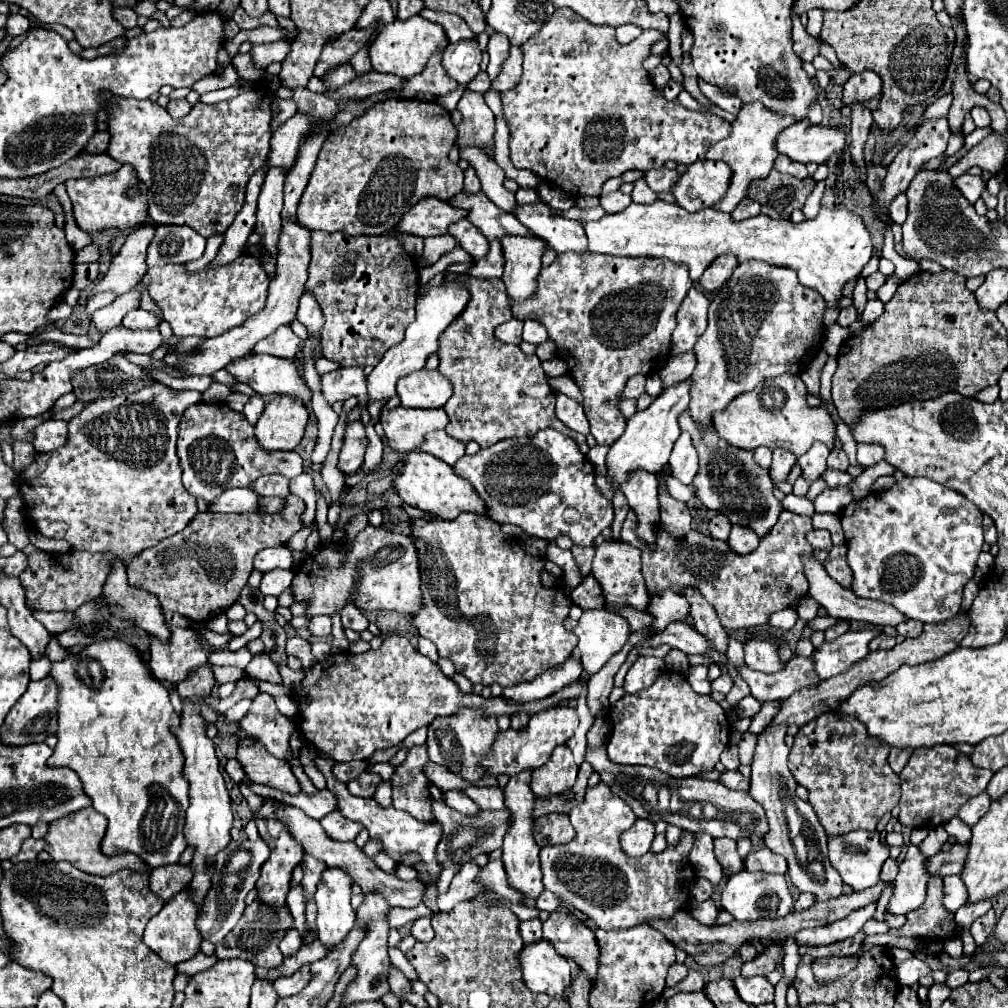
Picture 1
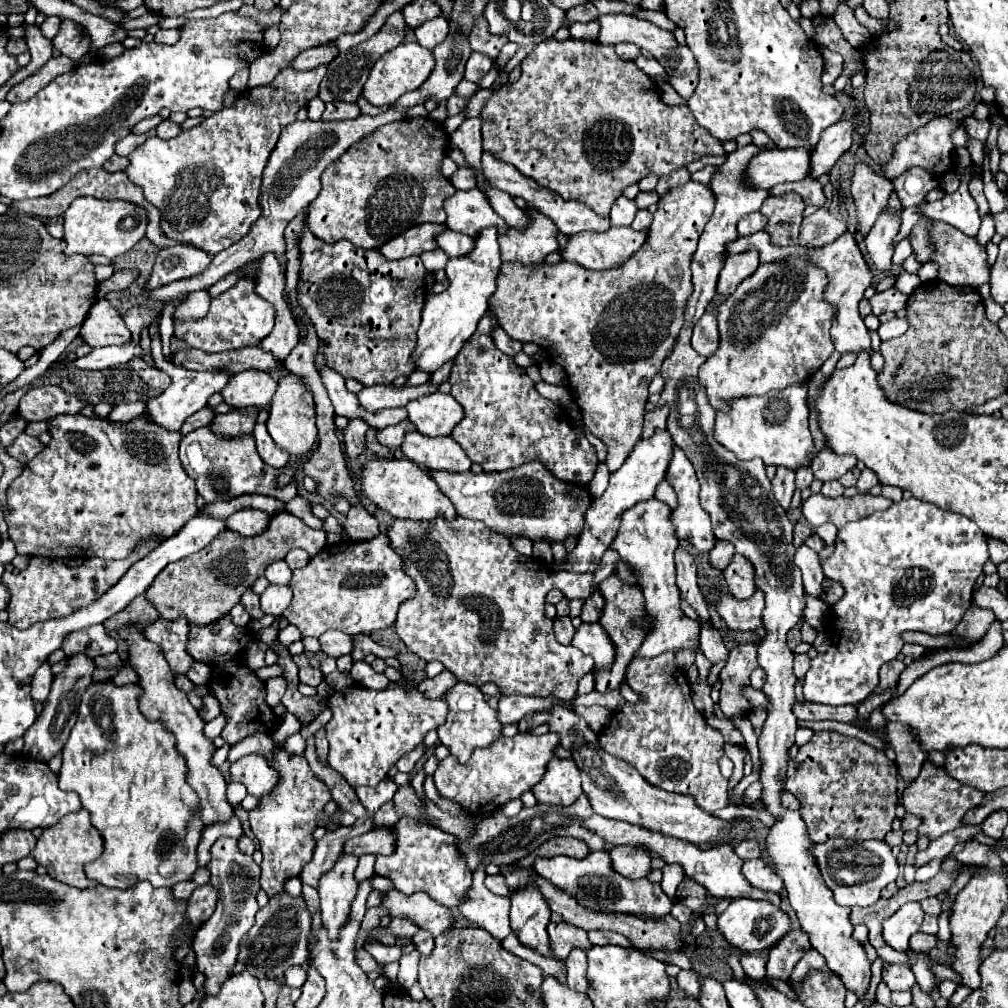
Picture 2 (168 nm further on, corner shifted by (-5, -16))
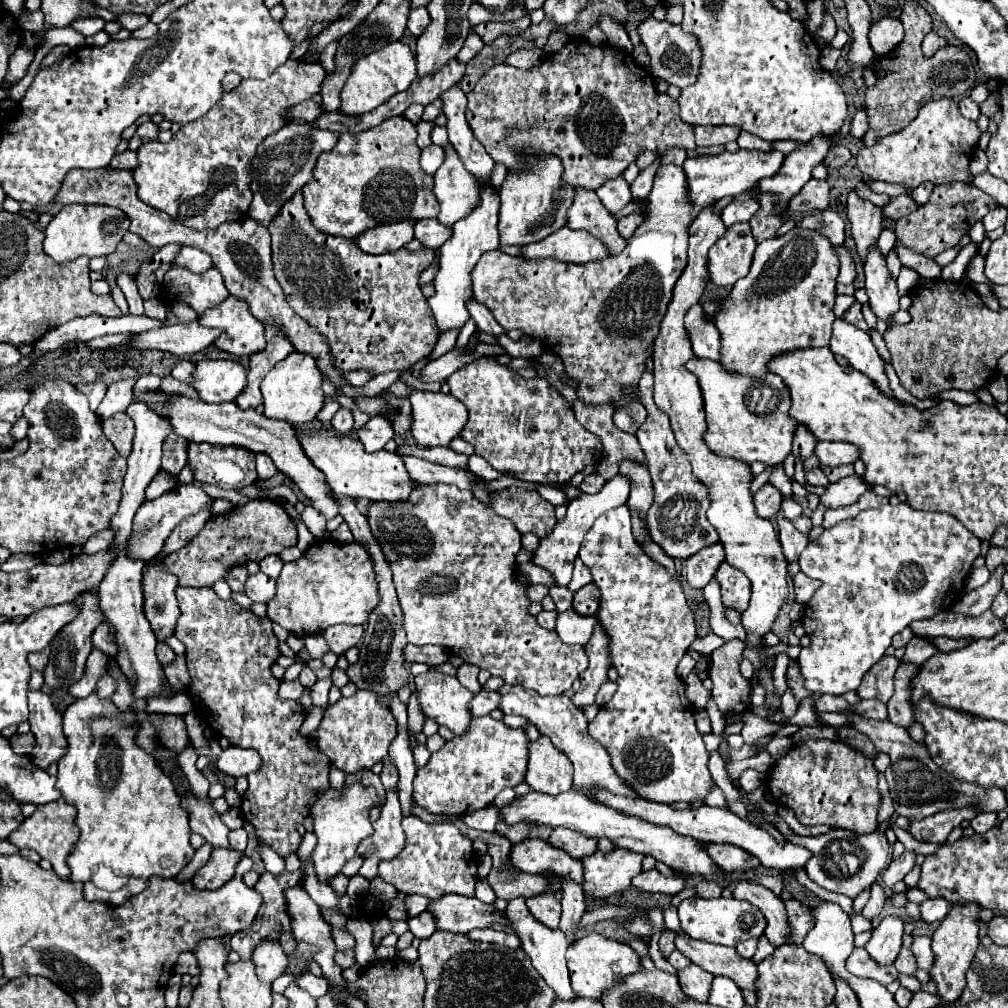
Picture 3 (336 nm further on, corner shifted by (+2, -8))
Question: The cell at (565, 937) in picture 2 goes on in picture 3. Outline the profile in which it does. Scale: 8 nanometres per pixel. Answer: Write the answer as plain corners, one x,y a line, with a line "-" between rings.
547,890
543,894
531,896
525,900
529,912
545,926
549,928
557,928
559,926
559,918
561,918
561,902
555,898
553,890

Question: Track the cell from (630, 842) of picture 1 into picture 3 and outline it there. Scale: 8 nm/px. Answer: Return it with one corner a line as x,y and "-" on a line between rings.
621,848
609,854
597,850
593,856
581,858
585,900
597,902
625,892
631,880
641,872
643,858
645,856

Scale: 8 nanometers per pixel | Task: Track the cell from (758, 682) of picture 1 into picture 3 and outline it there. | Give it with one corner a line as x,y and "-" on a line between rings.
849,714
849,720
853,722
853,728
857,728
859,732
863,732
865,736
871,738
873,746
877,752
885,752
891,758
889,768
885,770
887,782
889,782
889,790
893,796
893,804
895,804
895,812
899,816
911,818
911,820
921,820
929,814
941,812
941,810
951,810
951,808
967,808
967,806
975,806
977,812
1001,812
1007,808
1007,798
1005,798
1005,790
999,786
979,786
979,784
971,784
971,782
963,782
955,776
949,776
949,772
945,772
943,768
939,768
933,758
929,756
925,744
915,742
909,732
901,726
895,726
889,720
877,722
877,720
865,720
859,714

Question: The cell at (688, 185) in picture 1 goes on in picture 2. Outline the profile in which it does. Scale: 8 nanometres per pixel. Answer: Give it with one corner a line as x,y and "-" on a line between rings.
688,182
680,188
672,188
672,192
668,192
664,198
660,198
658,202
658,210
654,212
654,222
650,226
650,232
648,232
648,244
644,244
644,248
640,248
640,252
636,252
636,256
632,256
632,260
628,260
628,264
624,264
624,268
610,268
610,270
586,270
584,266
576,264
576,262
560,262
556,266
550,266
550,264
542,264
540,268
516,268
516,264
502,264
500,268
500,280
498,280
498,290
494,292
492,300
488,302
492,310
496,310
496,316
498,316
498,322
500,322
500,328
504,328
508,332
510,338
514,340
520,340
520,342
536,342
538,346
542,346
548,354
548,358
556,364
560,364
566,372
566,380
568,380
568,390
574,398
574,402
578,404
578,408
582,410
582,420
584,420
584,426
596,436
600,438
606,448
608,448
608,454
606,454
606,466
610,468
610,472
614,472
616,468
620,468
624,464
624,460
628,458
628,452
632,452
634,444
640,440
640,434
642,434
642,422
644,422
644,406
648,402
648,386
652,382
652,378
660,372
660,366
662,362
670,356
674,344
676,344
676,338
678,338
678,332
684,324
684,312
686,312
686,304
688,304
688,298
692,296
692,280
690,280
690,260
692,260
692,254
696,252
696,244
698,244
698,238
708,222
708,218
712,216
714,212
714,204
716,204
716,196
712,194
710,186
706,184
698,184
698,182

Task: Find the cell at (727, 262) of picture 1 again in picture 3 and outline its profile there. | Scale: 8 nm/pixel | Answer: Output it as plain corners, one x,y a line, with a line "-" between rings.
737,222
737,224
729,226
725,236
721,240
717,240
717,244
713,244
713,248
709,250
709,276
711,276
711,282
715,282
717,286
731,288
739,278
747,276
755,248
757,248
757,242
751,236
749,222

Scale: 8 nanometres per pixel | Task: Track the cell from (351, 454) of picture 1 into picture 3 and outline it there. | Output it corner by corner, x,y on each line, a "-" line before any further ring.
339,408
331,418
331,426
337,434
349,434
353,430
353,414
347,408

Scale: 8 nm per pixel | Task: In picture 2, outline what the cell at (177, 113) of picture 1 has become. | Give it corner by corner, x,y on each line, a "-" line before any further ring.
164,120
164,122
156,128
156,134
158,134
160,138
164,138
164,140
170,140
170,138
178,136
180,132
182,132
180,124
176,124
176,122
172,122
172,120

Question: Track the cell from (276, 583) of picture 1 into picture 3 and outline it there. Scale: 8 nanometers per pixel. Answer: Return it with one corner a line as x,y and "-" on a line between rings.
263,572
251,574
245,580
243,592
253,600
253,602
269,602
275,596
275,580
265,576

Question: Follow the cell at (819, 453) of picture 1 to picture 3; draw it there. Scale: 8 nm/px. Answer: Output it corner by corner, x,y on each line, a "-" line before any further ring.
819,442
815,448
815,454
823,466
855,464
861,458
859,448
849,442

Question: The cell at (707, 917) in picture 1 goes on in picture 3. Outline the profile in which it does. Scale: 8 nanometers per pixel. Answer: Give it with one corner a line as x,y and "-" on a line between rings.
701,880
695,888
697,888
697,896
701,896
701,898
721,896
721,884
715,880

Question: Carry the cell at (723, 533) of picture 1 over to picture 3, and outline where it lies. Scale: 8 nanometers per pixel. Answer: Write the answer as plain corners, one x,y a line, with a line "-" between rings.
715,544
713,548
703,548
701,552
693,554
687,560
687,584
691,588
703,588
715,576
723,560
725,554
721,544

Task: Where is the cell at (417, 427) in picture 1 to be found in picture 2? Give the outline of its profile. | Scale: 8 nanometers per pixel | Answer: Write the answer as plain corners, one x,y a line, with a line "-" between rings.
406,418
406,420
402,420
402,422
396,424
396,426
386,426
386,428
378,430
378,442
380,442
382,446
388,446
388,448
400,448
402,442
404,442
404,436
406,436
408,426
414,428
414,426
410,424
410,420

